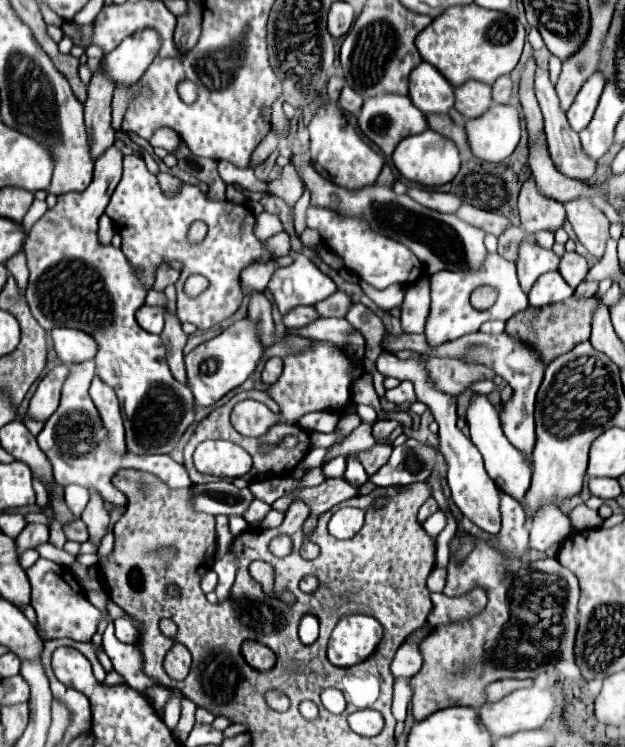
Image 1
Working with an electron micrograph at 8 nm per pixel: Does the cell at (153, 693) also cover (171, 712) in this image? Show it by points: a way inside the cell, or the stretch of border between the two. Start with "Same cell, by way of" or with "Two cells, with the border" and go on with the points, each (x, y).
Two cells, with the border (163, 714), (164, 706), (166, 706), (167, 699), (169, 699), (170, 697), (170, 691), (167, 691), (166, 688)

